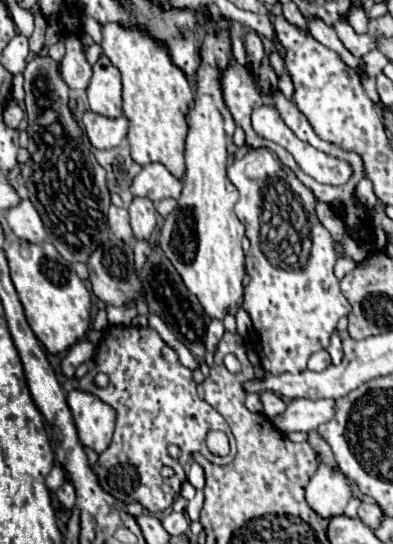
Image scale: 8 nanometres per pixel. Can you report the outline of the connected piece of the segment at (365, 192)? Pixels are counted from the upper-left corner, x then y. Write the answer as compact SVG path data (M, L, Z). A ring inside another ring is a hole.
M361 179L359 185L357 185L357 199L365 205L365 207L373 207L377 203L377 197L373 193L373 187L371 187L371 181L369 179Z

